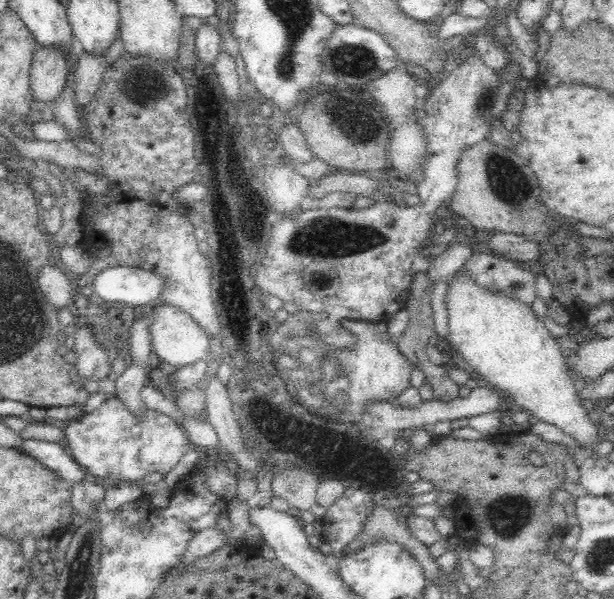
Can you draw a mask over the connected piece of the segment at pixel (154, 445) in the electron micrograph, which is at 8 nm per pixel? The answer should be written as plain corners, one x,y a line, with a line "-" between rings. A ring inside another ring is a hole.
116,397
109,402
102,402
98,409
72,419
64,432
69,445
68,451
78,464
86,467
89,478
97,483
109,483
112,487
116,487
120,483
141,485
144,483
146,475
156,472
168,473
192,448
187,431
184,427
178,426
174,422
174,418
149,408
145,411
143,418
140,418
140,416
132,414

